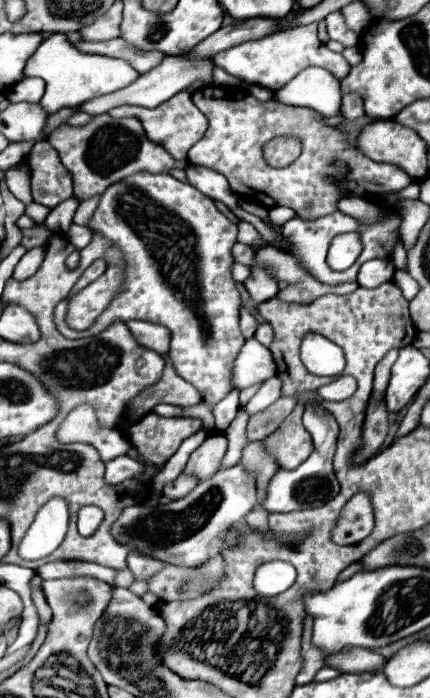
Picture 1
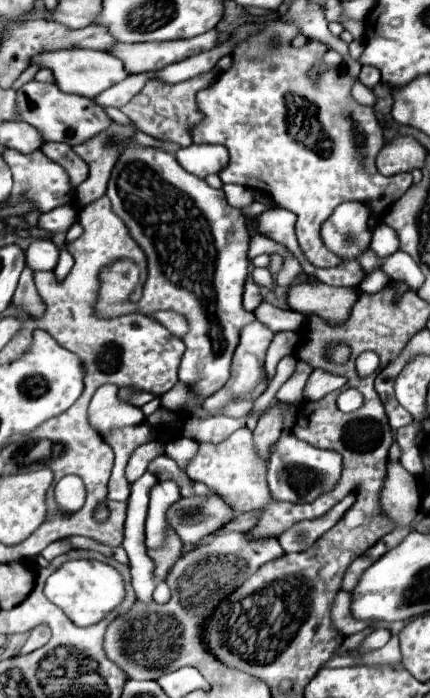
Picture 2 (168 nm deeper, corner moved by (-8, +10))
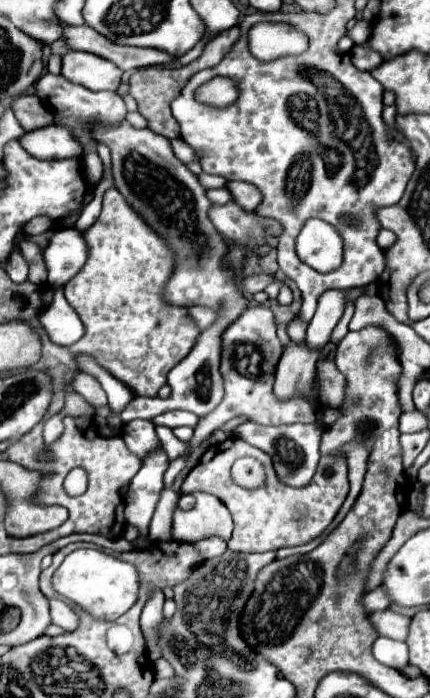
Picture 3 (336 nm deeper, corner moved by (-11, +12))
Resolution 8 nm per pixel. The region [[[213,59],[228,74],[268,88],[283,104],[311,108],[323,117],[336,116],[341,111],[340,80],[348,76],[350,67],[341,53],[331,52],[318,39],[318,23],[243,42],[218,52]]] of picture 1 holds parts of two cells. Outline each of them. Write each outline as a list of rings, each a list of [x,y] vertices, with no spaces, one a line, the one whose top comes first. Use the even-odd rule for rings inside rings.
[[[318,23],[299,26],[293,30],[284,30],[276,34],[243,42],[227,50],[222,50],[213,56],[215,64],[228,74],[245,80],[250,84],[257,84],[276,93],[286,86],[292,78],[310,66],[328,70],[336,79],[344,79],[349,74],[349,65],[341,53],[334,53],[326,48],[318,39]]]
[[[305,68],[274,94],[283,104],[311,108],[323,117],[336,116],[341,111],[340,80],[324,68]]]

